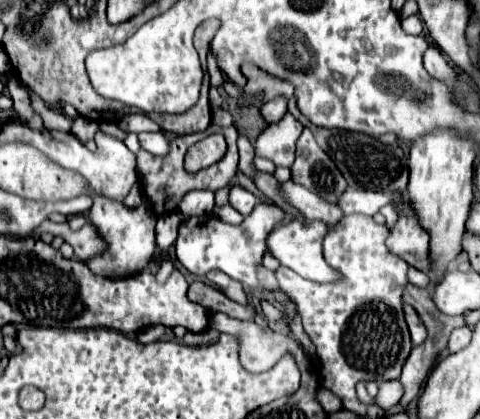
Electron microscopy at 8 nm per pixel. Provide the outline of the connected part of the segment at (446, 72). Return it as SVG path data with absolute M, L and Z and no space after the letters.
M431 45L425 51L423 63L425 63L425 69L427 69L427 73L431 77L435 77L435 79L447 79L447 81L453 81L455 79L453 67L447 63L447 59L443 57L443 53L435 45Z

